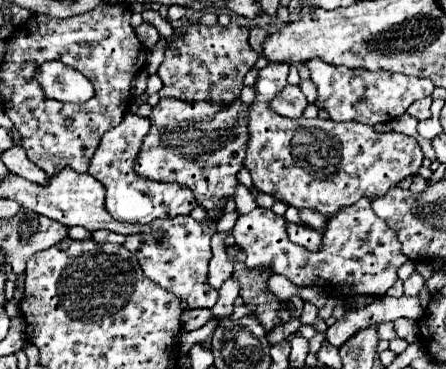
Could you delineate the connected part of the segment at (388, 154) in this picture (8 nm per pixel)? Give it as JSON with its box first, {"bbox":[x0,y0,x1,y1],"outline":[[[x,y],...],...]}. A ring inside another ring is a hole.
{"bbox":[244,63,424,219],"outline":[[[268,63],[264,69],[258,71],[256,79],[256,99],[250,105],[250,141],[246,149],[246,161],[244,167],[250,171],[254,187],[262,193],[270,193],[278,201],[292,205],[296,209],[314,209],[322,213],[326,219],[334,217],[338,209],[346,205],[354,205],[358,199],[368,197],[382,197],[388,189],[392,189],[396,183],[400,183],[406,177],[412,177],[418,173],[424,153],[414,137],[390,131],[390,133],[378,133],[374,127],[362,125],[358,121],[348,123],[336,123],[332,119],[316,119],[316,123],[310,123],[308,119],[286,119],[274,113],[268,105],[270,101],[286,87],[288,79],[288,65],[286,63]]]}

